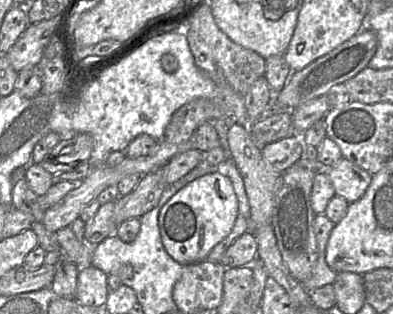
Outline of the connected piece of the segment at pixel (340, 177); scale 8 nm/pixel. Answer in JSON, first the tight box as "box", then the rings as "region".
{"box":[327,157,372,204],"region":[[[344,157],[327,170],[337,196],[349,204],[358,201],[367,191],[372,175]]]}

